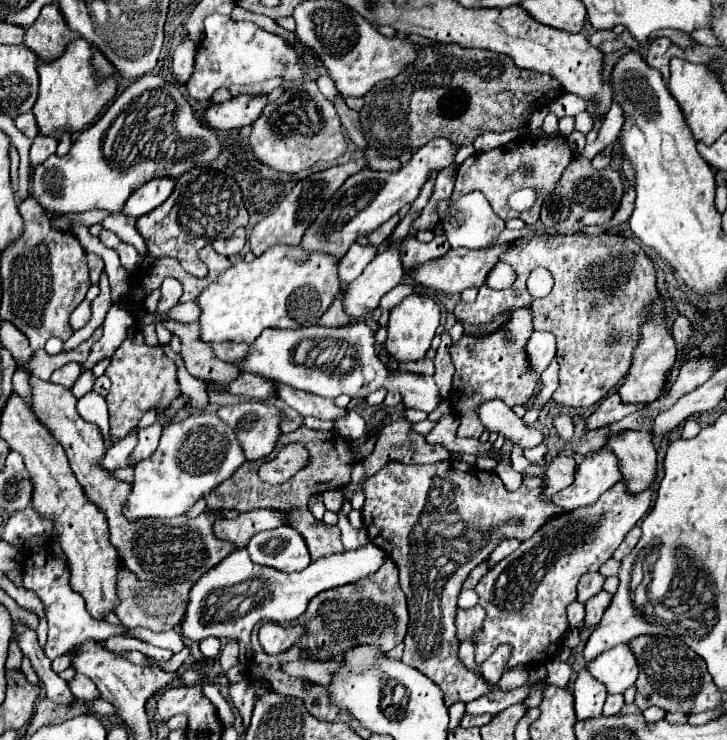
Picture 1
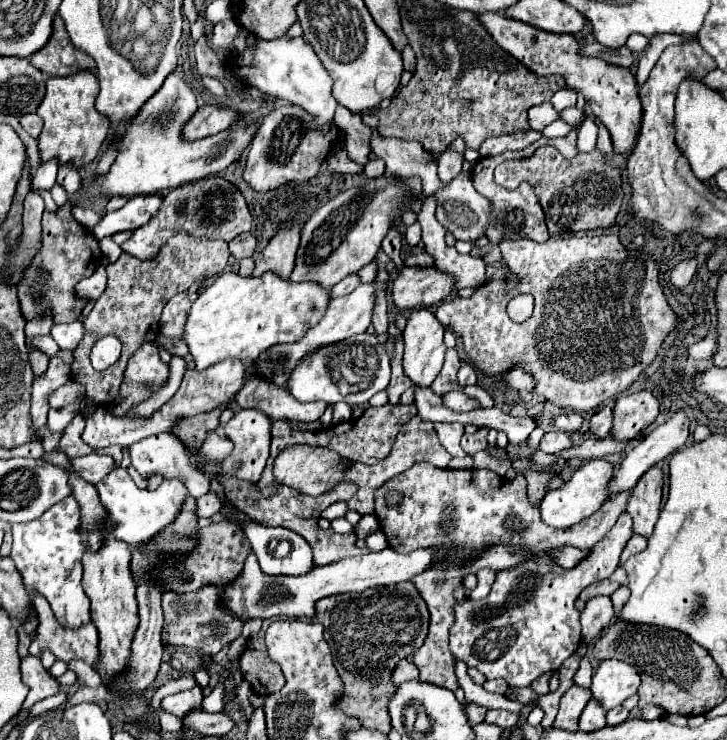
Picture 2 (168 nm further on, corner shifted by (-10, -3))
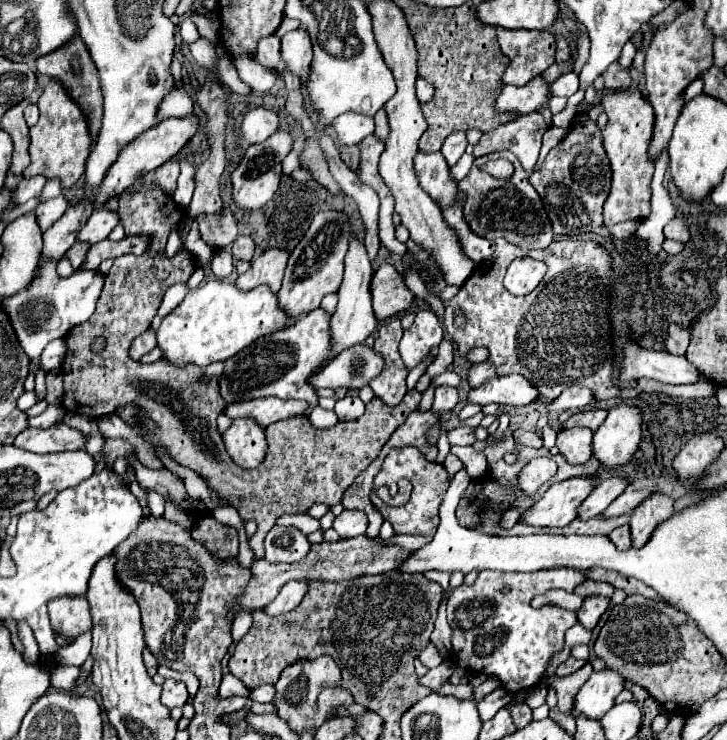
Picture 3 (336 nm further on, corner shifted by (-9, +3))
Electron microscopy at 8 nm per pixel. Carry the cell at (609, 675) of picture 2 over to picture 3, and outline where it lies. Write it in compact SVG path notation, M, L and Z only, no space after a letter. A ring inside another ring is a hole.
M615 670L593 672L591 678L581 686L577 696L573 698L573 712L583 714L591 720L599 720L613 708L615 698L621 690L623 676Z

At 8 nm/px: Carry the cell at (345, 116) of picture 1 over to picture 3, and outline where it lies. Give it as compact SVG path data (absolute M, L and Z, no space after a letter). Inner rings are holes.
M419 152L415 156L415 172L419 176L419 182L427 194L439 204L439 206L449 206L457 200L465 204L465 194L459 190L457 182L451 180L449 176L449 166L443 158L441 152Z

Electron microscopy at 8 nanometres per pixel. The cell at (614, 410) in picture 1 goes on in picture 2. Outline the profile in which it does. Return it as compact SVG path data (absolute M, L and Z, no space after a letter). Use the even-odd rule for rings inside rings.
M614 400L608 402L590 418L590 432L594 432L598 438L604 438L612 428L612 416L614 416Z

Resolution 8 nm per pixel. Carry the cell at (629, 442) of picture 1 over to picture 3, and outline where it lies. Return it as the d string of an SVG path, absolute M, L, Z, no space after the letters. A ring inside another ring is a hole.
M651 494L637 510L631 512L631 538L633 548L645 546L653 534L653 530L671 518L673 514L673 498L667 498L665 494Z

